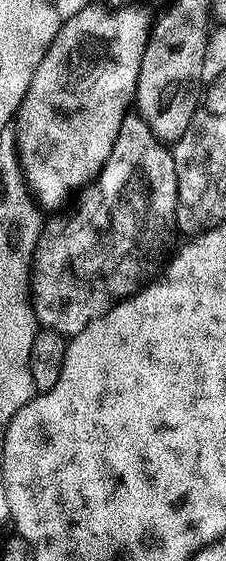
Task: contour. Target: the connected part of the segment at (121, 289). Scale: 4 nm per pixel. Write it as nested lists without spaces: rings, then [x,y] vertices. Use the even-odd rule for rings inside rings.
[[[137,113],[127,114],[109,160],[98,177],[77,195],[77,201],[78,207],[71,214],[59,213],[54,216],[59,218],[43,225],[30,276],[30,302],[39,327],[67,336],[84,332],[92,320],[149,286],[159,277],[164,260],[171,257],[178,224],[178,180],[171,147],[161,142]]]

